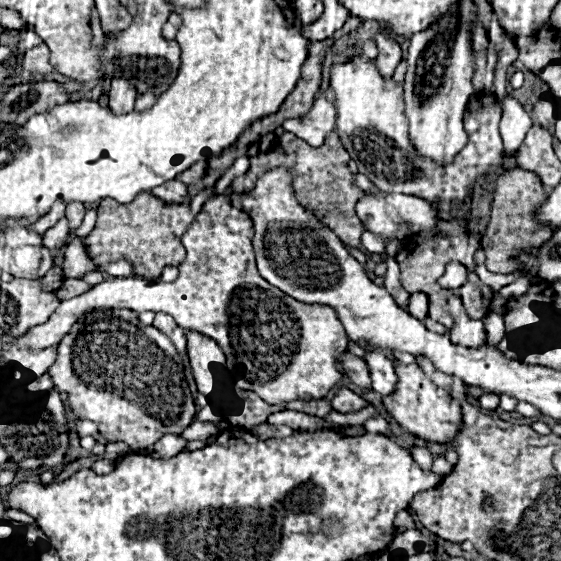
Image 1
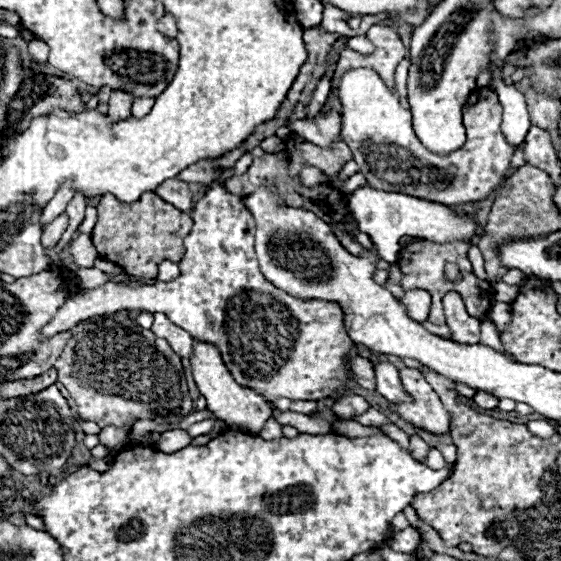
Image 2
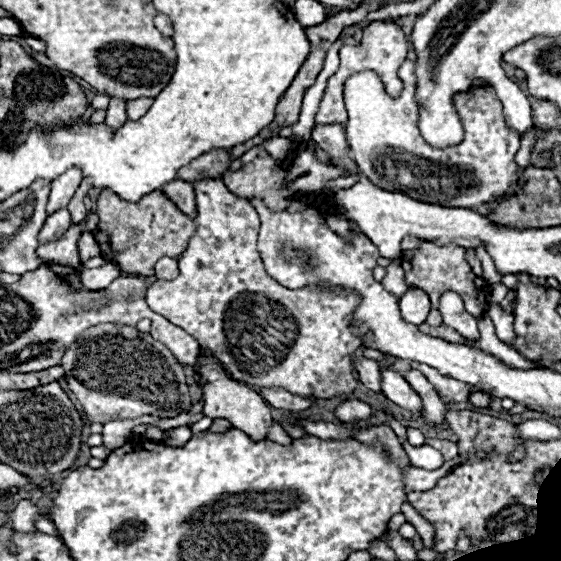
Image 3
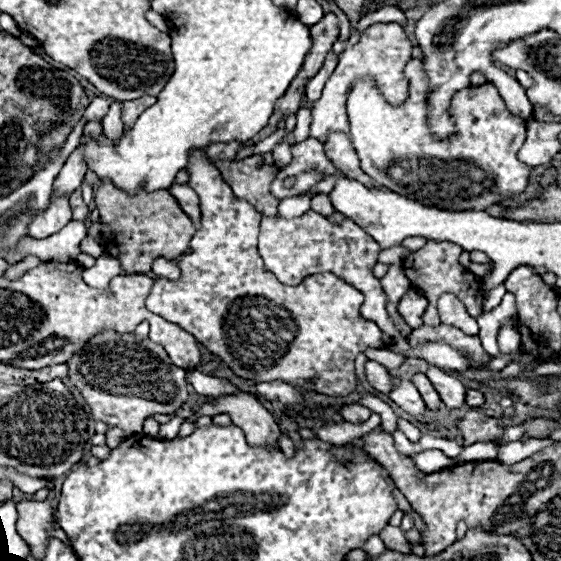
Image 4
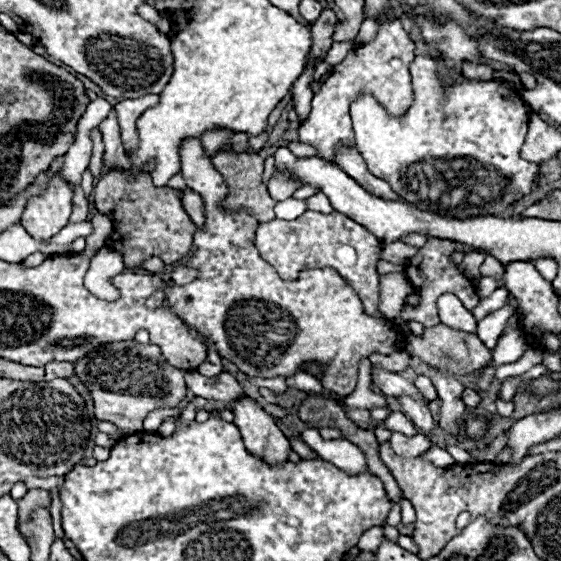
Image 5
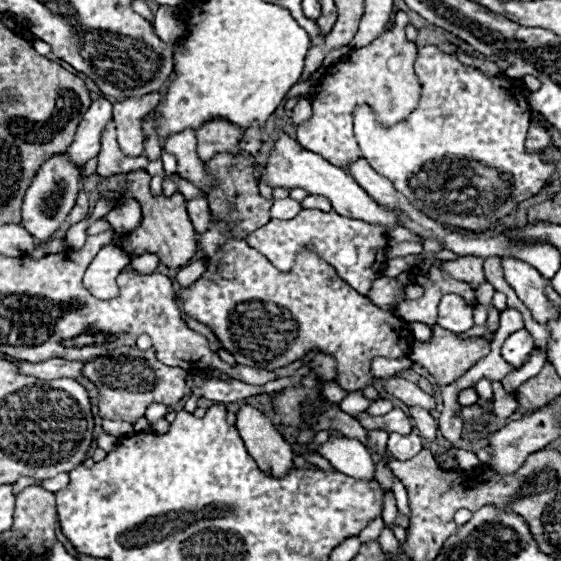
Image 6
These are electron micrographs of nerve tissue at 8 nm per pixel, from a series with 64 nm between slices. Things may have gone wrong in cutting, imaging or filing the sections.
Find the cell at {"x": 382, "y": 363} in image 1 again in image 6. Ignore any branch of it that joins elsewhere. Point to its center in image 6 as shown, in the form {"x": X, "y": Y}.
{"x": 428, "y": 429}

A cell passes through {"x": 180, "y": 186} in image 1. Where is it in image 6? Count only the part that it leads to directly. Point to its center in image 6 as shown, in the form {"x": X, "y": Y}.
{"x": 199, "y": 212}

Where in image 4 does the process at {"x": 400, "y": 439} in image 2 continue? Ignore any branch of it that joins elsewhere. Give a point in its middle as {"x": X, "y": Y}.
{"x": 431, "y": 460}

